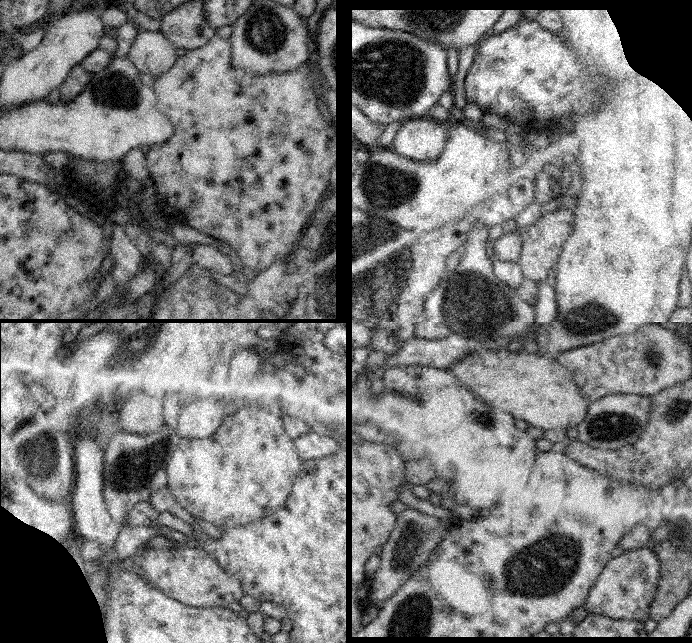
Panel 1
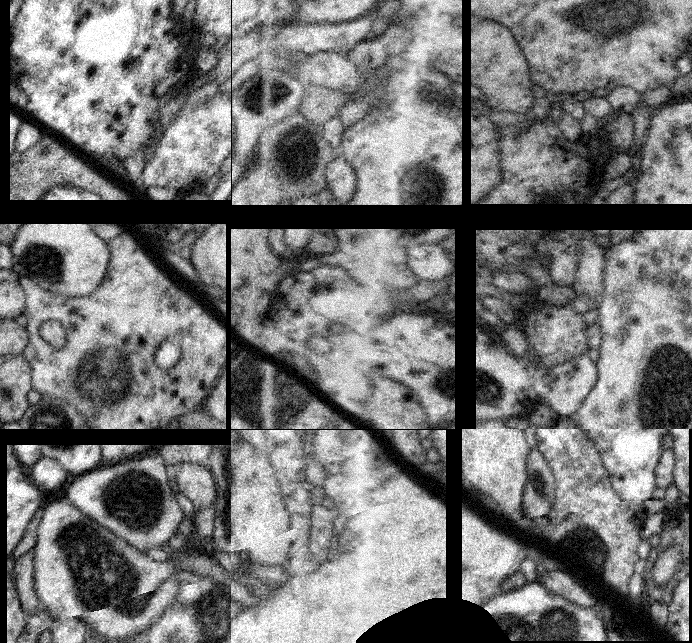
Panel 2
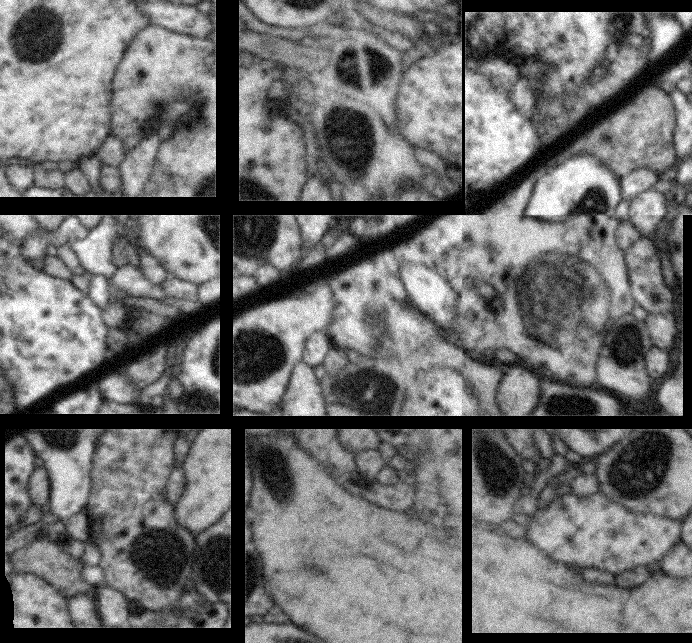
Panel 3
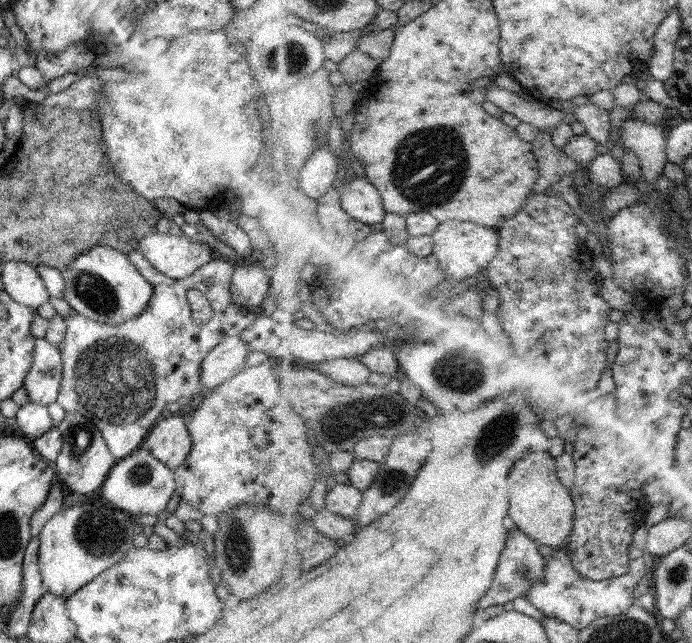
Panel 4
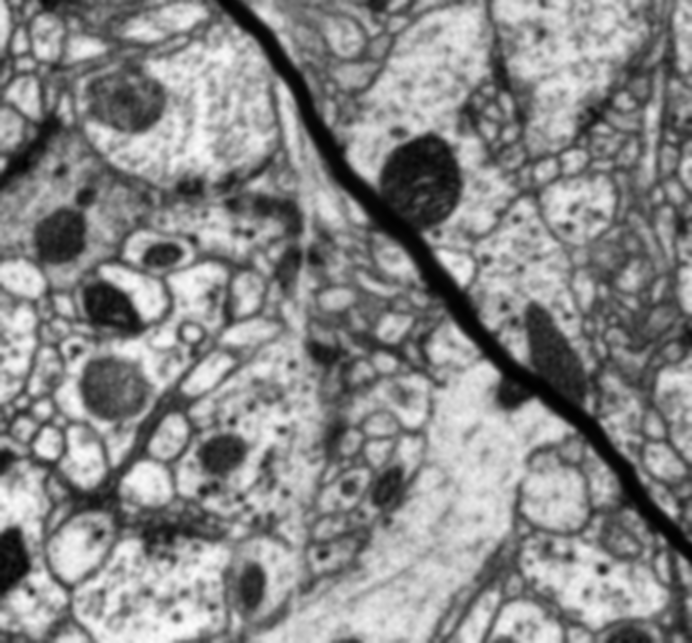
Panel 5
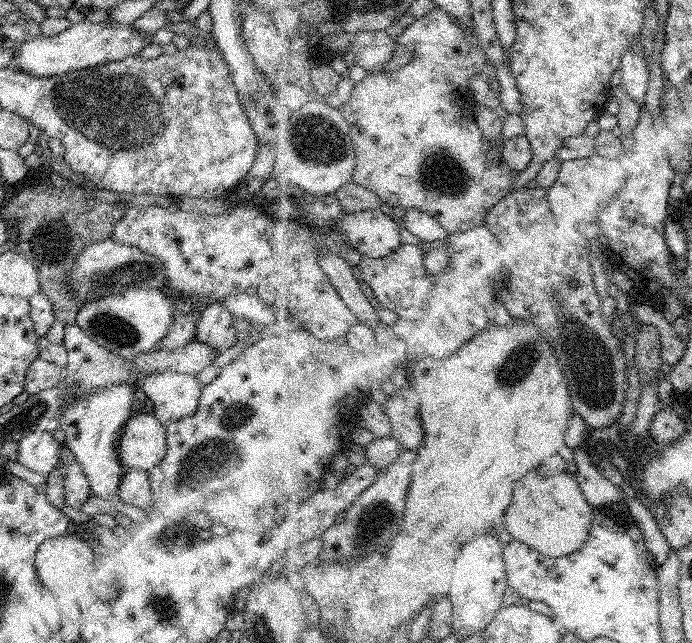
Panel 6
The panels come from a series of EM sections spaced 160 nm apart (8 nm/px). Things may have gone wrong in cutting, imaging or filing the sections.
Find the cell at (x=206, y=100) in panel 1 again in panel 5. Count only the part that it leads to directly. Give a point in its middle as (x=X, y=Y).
(x=112, y=382)

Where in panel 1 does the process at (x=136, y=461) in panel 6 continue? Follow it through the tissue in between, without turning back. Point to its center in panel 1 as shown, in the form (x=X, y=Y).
(x=421, y=139)

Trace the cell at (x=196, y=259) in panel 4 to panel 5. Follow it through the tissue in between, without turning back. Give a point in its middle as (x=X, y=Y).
(x=147, y=250)

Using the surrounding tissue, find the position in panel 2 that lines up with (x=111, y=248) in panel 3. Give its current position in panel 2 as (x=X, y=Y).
(x=566, y=179)

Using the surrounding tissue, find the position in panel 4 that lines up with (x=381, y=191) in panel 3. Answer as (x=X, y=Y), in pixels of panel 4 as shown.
(x=287, y=196)

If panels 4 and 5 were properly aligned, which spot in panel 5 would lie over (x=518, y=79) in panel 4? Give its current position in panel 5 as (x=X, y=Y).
(x=515, y=95)

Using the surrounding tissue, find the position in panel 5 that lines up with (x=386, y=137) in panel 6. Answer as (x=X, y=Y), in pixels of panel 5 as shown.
(x=371, y=149)

